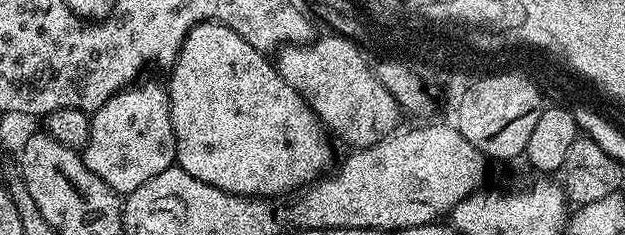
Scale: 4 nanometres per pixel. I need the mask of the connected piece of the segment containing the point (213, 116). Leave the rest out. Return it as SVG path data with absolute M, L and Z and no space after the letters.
M201 22L190 29L184 44L178 49L178 59L168 70L168 74L170 74L168 93L170 95L172 132L176 136L176 152L178 153L176 165L184 172L188 172L188 176L196 176L196 180L204 180L204 184L212 184L212 188L220 188L224 192L239 194L245 198L261 196L273 199L275 196L289 195L323 177L331 169L330 142L326 139L328 137L327 131L318 121L313 110L310 109L310 105L296 92L296 88L292 88L292 84L288 84L284 80L284 76L280 76L277 65L271 59L269 62L266 58L269 57L263 51L252 48L252 44L248 44L248 40L244 40L244 36L236 36L236 32L232 32L232 28L219 22Z

